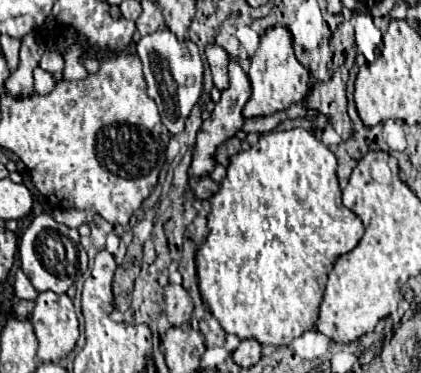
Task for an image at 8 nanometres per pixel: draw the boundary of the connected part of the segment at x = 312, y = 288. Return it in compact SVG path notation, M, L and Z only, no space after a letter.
M303 128L267 132L249 150L231 156L221 190L209 200L209 236L197 252L197 276L201 296L227 334L255 338L259 344L289 346L297 336L315 328L327 274L335 260L357 246L363 224L341 204L333 152Z

